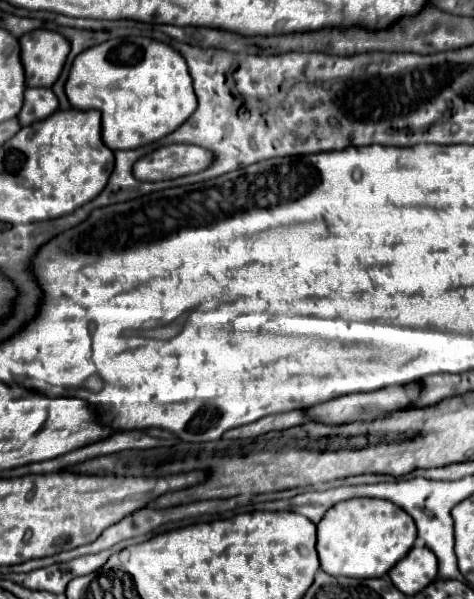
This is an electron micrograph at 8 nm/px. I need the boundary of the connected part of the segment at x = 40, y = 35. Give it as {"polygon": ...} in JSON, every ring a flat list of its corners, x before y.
{"polygon":[[34,29,20,37,26,87,52,87,70,53,64,35,50,29]]}

